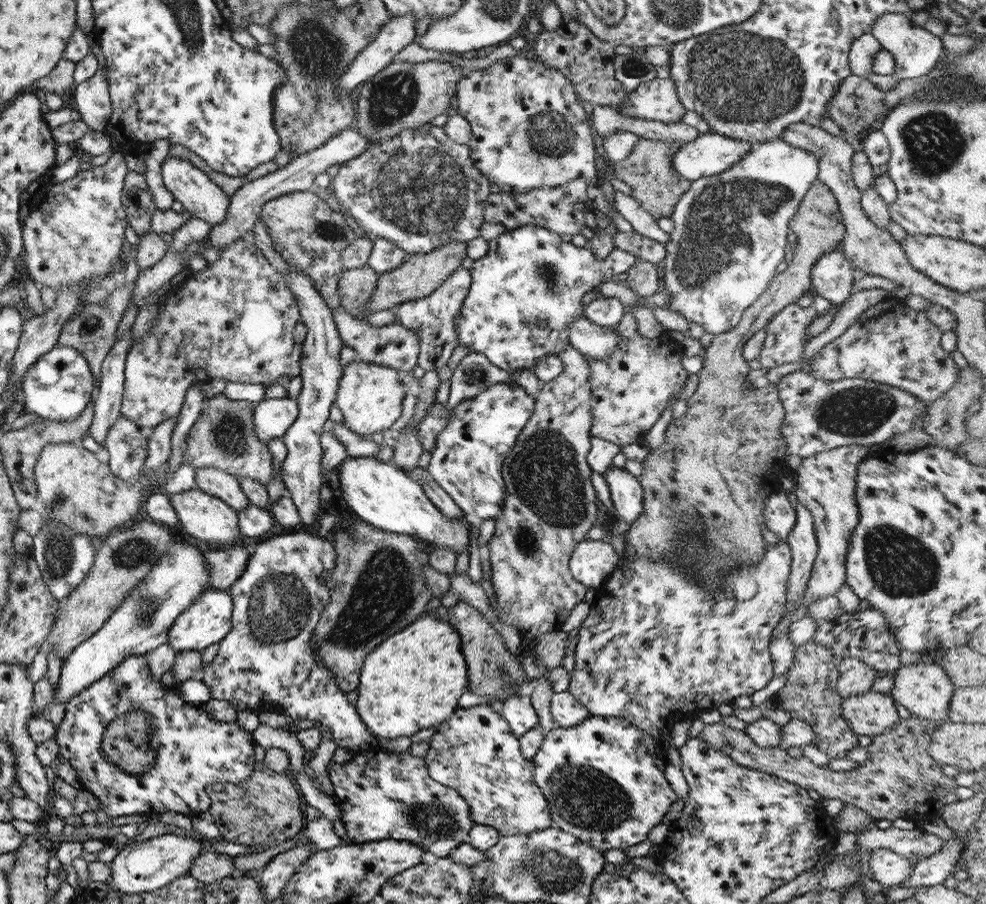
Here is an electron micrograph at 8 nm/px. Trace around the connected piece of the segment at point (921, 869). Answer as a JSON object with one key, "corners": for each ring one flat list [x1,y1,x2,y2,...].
{"corners":[[949,839,942,849,930,856,913,863,911,876,900,886,937,886,943,885,947,876,955,871,955,859,961,854,963,845,955,839]]}

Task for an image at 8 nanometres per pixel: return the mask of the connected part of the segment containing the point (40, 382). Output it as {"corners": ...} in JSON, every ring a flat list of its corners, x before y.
{"corners":[[56,345,25,371,20,386,22,412,40,416,47,421,73,420,85,406,91,404,93,385,95,382,87,361,74,348]]}

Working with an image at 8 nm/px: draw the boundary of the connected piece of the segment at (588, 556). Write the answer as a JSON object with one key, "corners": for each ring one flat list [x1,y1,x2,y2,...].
{"corners":[[605,539,578,542,570,554,568,571,579,584,597,589,615,570,619,556]]}

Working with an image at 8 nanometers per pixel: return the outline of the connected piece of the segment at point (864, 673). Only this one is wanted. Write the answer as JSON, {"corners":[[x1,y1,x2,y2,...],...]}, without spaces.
{"corners":[[844,657,836,665,839,677,835,680,834,690,842,700,868,692,878,676,873,668,853,657]]}

